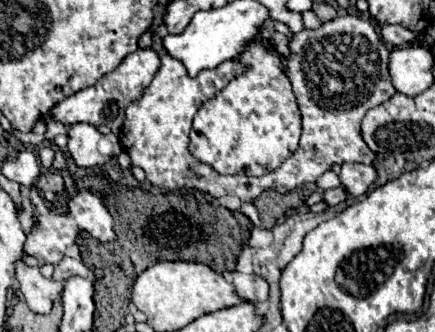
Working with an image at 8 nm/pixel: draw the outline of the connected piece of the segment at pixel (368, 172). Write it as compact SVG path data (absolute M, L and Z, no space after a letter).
M342 164L338 178L348 196L362 196L376 180L376 170L366 164Z

